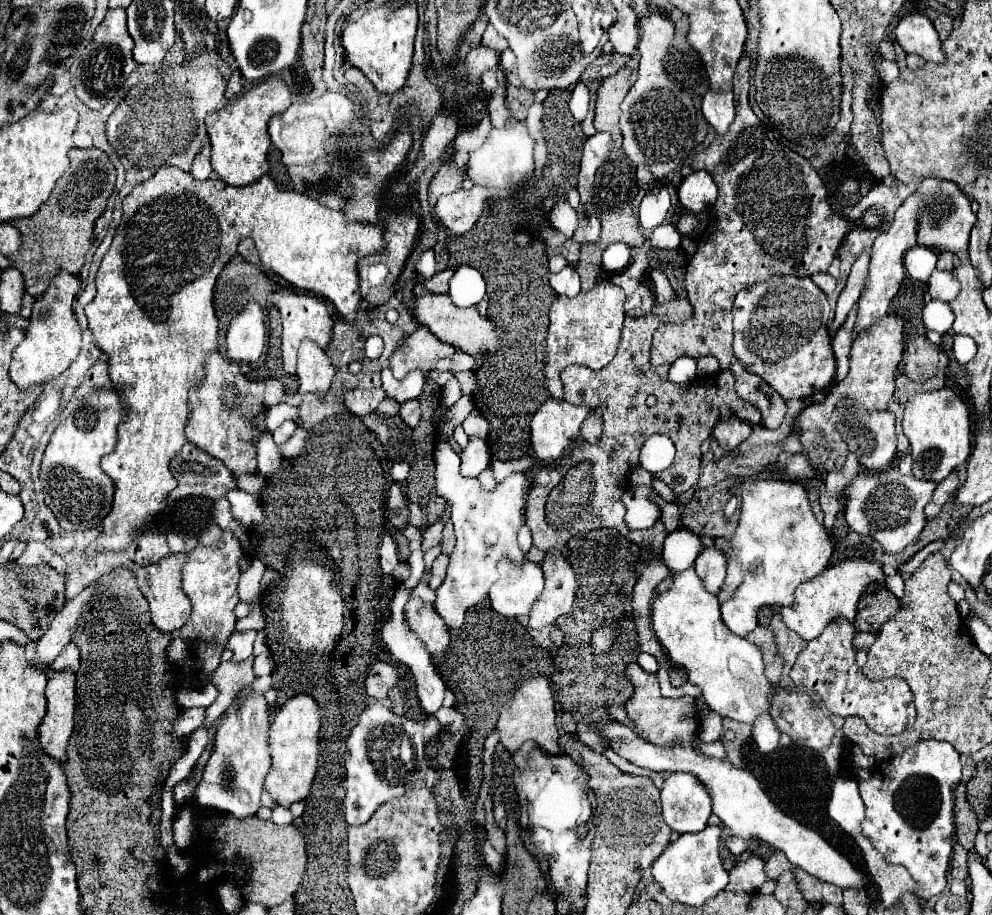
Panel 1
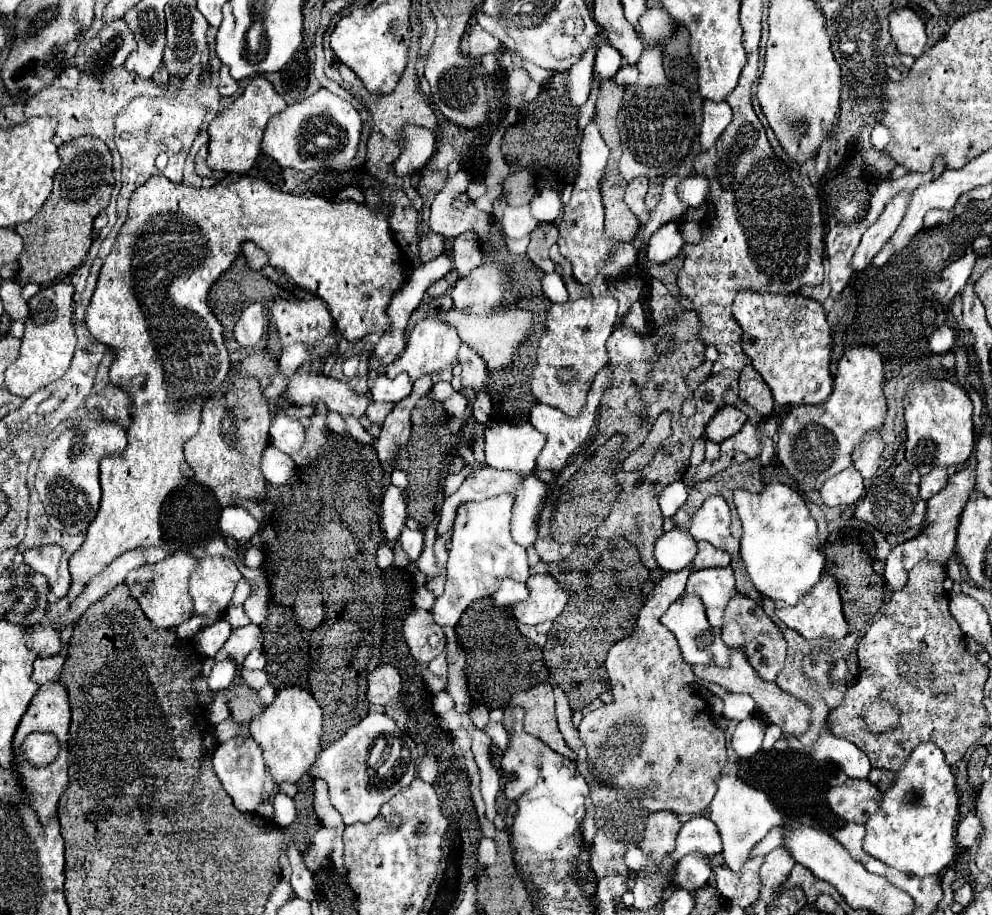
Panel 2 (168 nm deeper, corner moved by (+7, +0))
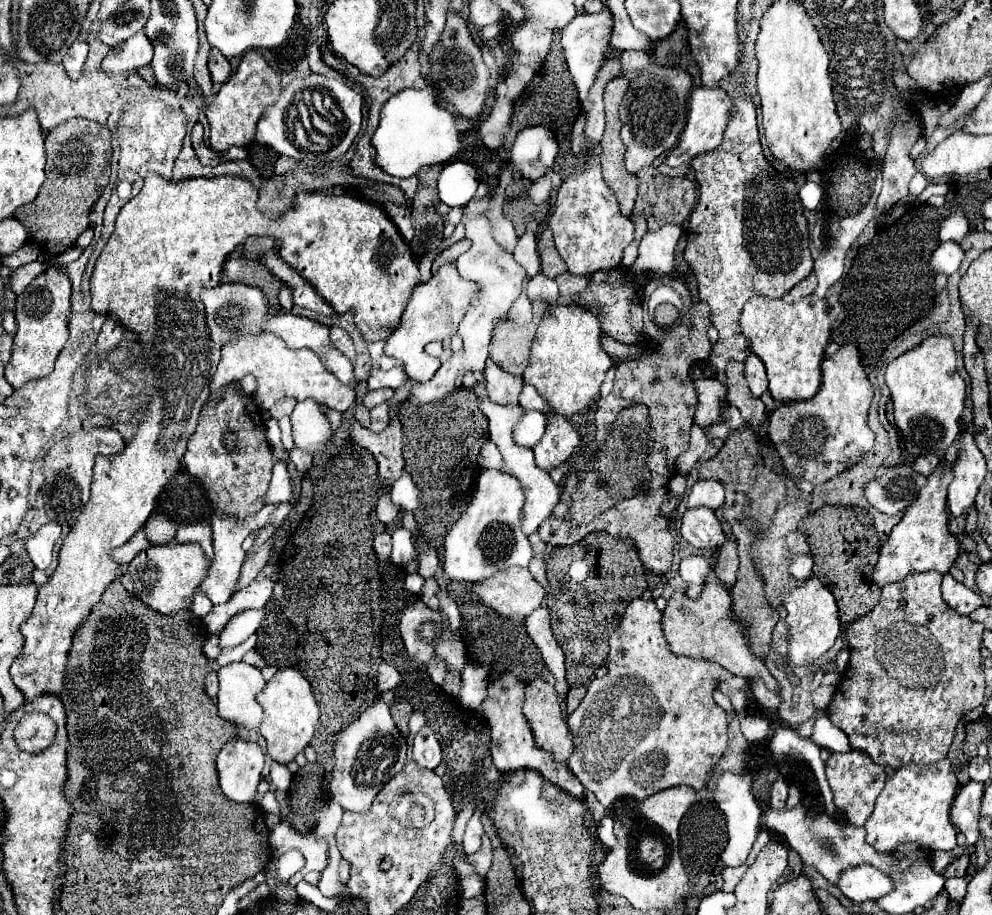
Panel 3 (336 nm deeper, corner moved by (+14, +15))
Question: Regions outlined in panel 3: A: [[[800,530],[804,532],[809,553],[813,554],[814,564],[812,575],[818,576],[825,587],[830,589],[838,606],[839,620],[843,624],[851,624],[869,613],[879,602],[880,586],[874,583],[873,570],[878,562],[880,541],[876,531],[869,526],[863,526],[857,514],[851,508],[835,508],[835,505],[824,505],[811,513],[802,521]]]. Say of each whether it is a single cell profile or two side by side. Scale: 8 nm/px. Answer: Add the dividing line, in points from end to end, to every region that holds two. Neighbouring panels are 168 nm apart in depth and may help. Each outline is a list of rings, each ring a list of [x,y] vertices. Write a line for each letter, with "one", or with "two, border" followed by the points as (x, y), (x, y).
A: one

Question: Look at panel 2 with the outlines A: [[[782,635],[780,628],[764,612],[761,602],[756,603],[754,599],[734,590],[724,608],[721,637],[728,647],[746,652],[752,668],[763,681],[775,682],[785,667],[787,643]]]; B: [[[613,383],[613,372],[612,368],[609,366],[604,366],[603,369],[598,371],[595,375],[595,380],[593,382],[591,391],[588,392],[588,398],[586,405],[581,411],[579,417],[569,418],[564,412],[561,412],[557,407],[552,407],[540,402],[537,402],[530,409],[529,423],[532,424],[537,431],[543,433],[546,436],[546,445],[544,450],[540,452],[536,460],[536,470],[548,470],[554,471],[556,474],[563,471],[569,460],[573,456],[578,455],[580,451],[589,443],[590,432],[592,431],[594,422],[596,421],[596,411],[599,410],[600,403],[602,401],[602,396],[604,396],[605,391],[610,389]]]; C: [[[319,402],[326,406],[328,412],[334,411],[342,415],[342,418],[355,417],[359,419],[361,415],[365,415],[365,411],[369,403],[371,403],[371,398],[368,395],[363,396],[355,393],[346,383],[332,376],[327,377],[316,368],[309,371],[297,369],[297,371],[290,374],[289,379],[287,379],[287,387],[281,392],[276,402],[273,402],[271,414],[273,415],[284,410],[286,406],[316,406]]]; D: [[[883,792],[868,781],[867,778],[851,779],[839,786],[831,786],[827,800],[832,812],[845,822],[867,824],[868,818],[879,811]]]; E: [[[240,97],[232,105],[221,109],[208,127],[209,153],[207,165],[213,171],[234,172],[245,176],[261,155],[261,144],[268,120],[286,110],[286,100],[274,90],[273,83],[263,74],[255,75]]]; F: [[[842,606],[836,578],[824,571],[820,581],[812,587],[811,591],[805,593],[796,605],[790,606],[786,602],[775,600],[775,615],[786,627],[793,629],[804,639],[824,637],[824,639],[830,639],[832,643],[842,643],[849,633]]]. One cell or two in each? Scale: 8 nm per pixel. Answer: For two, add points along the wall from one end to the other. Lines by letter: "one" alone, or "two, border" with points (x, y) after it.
A: one
B: one
C: one
D: one
E: one
F: one

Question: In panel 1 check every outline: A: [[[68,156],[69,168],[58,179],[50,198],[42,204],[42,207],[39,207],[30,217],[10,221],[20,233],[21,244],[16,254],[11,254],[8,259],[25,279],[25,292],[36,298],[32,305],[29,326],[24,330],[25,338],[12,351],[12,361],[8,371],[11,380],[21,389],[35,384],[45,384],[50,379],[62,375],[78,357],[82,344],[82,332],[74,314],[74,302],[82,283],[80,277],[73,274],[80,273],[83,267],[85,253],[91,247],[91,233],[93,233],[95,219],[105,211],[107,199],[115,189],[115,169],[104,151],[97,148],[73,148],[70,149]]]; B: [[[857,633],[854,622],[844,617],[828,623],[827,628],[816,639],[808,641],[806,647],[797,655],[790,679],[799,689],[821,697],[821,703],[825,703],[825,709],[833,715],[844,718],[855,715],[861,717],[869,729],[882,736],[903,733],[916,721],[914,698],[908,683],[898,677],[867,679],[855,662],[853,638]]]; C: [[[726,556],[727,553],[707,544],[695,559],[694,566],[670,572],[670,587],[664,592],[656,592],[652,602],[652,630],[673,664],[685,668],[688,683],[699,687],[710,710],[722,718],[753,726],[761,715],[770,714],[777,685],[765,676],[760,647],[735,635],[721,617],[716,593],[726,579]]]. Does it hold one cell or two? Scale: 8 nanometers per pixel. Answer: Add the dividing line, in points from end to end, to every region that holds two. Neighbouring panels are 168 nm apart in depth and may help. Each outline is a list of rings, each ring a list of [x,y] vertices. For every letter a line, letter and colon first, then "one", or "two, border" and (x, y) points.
A: two, border (72, 274), (59, 270), (49, 280), (45, 290), (35, 297)
B: one
C: two, border (694, 566), (694, 571), (702, 586), (715, 595)

